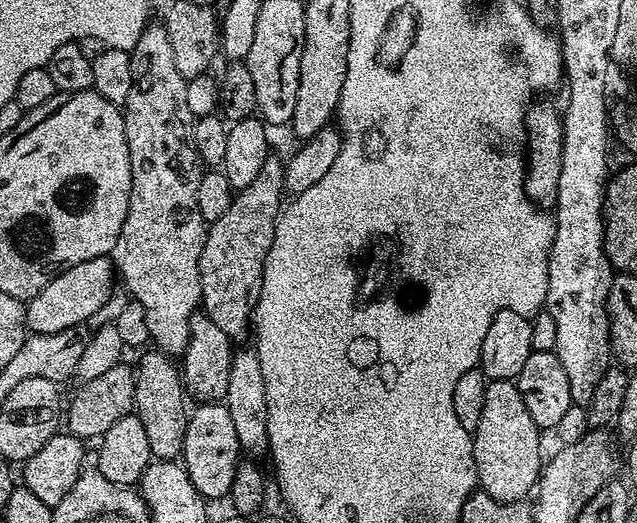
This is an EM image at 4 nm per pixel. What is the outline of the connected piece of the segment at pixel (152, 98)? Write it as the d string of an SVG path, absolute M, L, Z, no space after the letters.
M150 22L139 34L131 58L131 94L123 105L127 150L131 154L131 198L123 230L111 256L124 291L143 306L147 314L150 341L170 358L184 353L191 334L191 318L201 301L199 258L203 251L207 222L199 210L197 195L201 181L202 165L193 142L195 117L187 106L187 86L183 74L175 66L171 51L171 38L167 38L164 23Z

